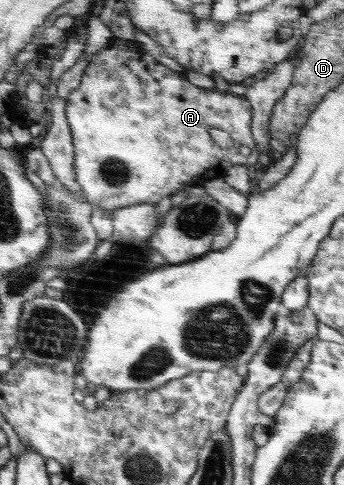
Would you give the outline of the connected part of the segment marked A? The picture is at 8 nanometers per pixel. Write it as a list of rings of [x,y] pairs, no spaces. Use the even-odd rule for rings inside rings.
[[[115,40],[97,52],[85,67],[80,84],[67,96],[65,111],[73,139],[75,179],[87,202],[111,213],[137,203],[156,204],[187,185],[203,185],[203,181],[223,177],[230,167],[253,165],[259,161],[252,135],[253,115],[247,98],[191,84],[186,74],[165,67],[135,41]],[[213,127],[227,131],[233,145],[227,149],[216,145],[209,135],[209,129]]]

